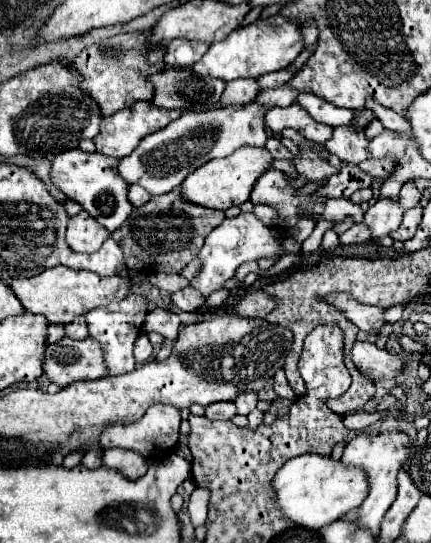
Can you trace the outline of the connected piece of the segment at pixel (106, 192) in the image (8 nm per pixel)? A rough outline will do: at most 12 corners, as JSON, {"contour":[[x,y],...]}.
{"contour":[[56,155],[52,181],[110,233],[132,213],[120,159]]}

